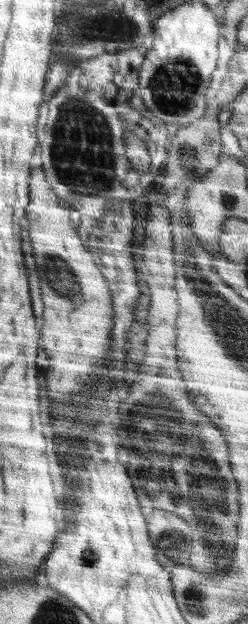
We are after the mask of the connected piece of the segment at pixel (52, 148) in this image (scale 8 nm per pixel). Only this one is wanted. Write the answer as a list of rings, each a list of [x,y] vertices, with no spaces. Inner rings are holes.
[[[139,46],[78,62],[64,79],[61,89],[53,94],[51,101],[47,99],[39,137],[38,156],[41,159],[41,169],[46,173],[47,181],[55,193],[59,194],[60,199],[69,207],[75,207],[83,219],[104,217],[112,203],[120,203],[124,199],[139,200],[146,195],[147,187],[159,175],[159,168],[167,159],[172,129],[167,124],[162,125],[160,119],[148,111],[142,101],[141,86],[138,82],[147,51],[149,49],[145,46]],[[125,131],[138,135],[144,141],[151,158],[150,171],[147,173],[135,171],[135,167],[131,166],[131,159],[126,157]]]

